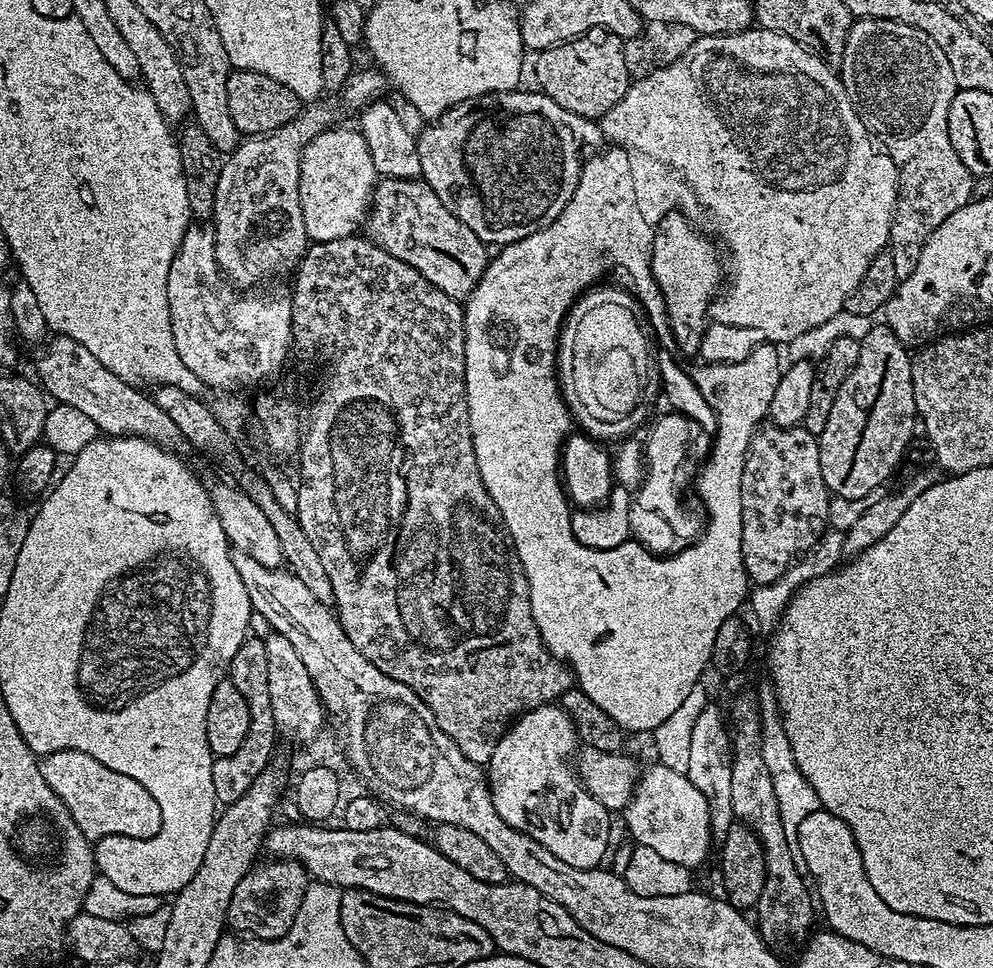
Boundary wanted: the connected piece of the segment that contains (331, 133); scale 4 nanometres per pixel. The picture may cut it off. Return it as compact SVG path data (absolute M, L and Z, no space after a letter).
M337 126L318 134L302 149L300 159L300 201L302 222L309 241L321 244L346 238L365 223L378 175L363 134L355 127Z

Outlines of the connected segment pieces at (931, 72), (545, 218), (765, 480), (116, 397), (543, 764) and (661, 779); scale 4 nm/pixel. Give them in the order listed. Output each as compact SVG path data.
M856 18L848 31L844 53L838 57L838 75L862 126L871 132L896 164L898 191L896 208L892 212L892 225L886 249L894 258L895 273L899 281L910 278L914 274L914 266L918 266L918 258L922 254L922 246L954 214L954 210L962 210L969 200L973 199L974 177L966 166L962 166L962 158L958 158L958 150L950 146L948 133L948 115L950 102L957 92L954 70L950 62L946 62L946 54L938 47L938 42L930 38L922 30L914 26L906 26L906 22L897 20L879 20L878 18Z
M539 90L522 91L493 92L472 106L477 108L446 110L435 117L433 128L419 133L416 141L418 158L421 159L420 176L424 183L434 190L434 194L438 194L438 202L442 202L454 218L474 230L486 246L513 244L534 234L539 228L550 226L550 222L566 210L566 202L570 202L578 186L580 169L586 159L584 148L599 149L602 144L597 121L587 120L558 106L554 98L545 96Z
M768 422L756 429L742 466L742 558L753 585L774 582L789 570L801 553L817 543L818 533L825 527L828 518L829 497L828 487L822 478L817 437L811 436L803 426L780 428Z
M56 334L43 348L44 353L36 360L36 372L40 375L38 380L43 391L57 405L80 410L97 425L101 433L108 436L141 436L143 440L152 440L161 446L172 446L175 440L181 439L174 418L170 418L166 410L158 410L155 399L144 393L147 391L127 384L118 378L118 374L106 370L106 366L102 366L102 362L98 362L86 346L74 342L74 338Z
M559 703L543 704L523 713L509 727L504 736L494 746L494 754L488 759L486 775L488 788L492 791L494 810L504 822L514 826L514 830L532 836L534 842L546 846L554 858L562 858L566 866L575 868L598 868L605 863L610 852L608 844L608 819L610 813L580 783L580 777L569 763L577 755L578 737L572 719Z
M653 762L645 772L643 769L639 773L623 816L624 824L633 836L631 839L637 845L650 846L650 850L662 854L662 858L678 862L678 866L689 870L696 870L707 858L708 847L714 844L706 798L698 794L698 786L694 786L687 775L676 773L659 762Z

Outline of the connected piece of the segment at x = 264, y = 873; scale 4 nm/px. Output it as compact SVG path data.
M272 858L269 861L269 864L257 863L234 886L234 898L230 898L228 907L228 924L236 927L237 933L245 932L248 935L245 937L256 940L277 940L287 934L310 883L308 872L296 860Z

